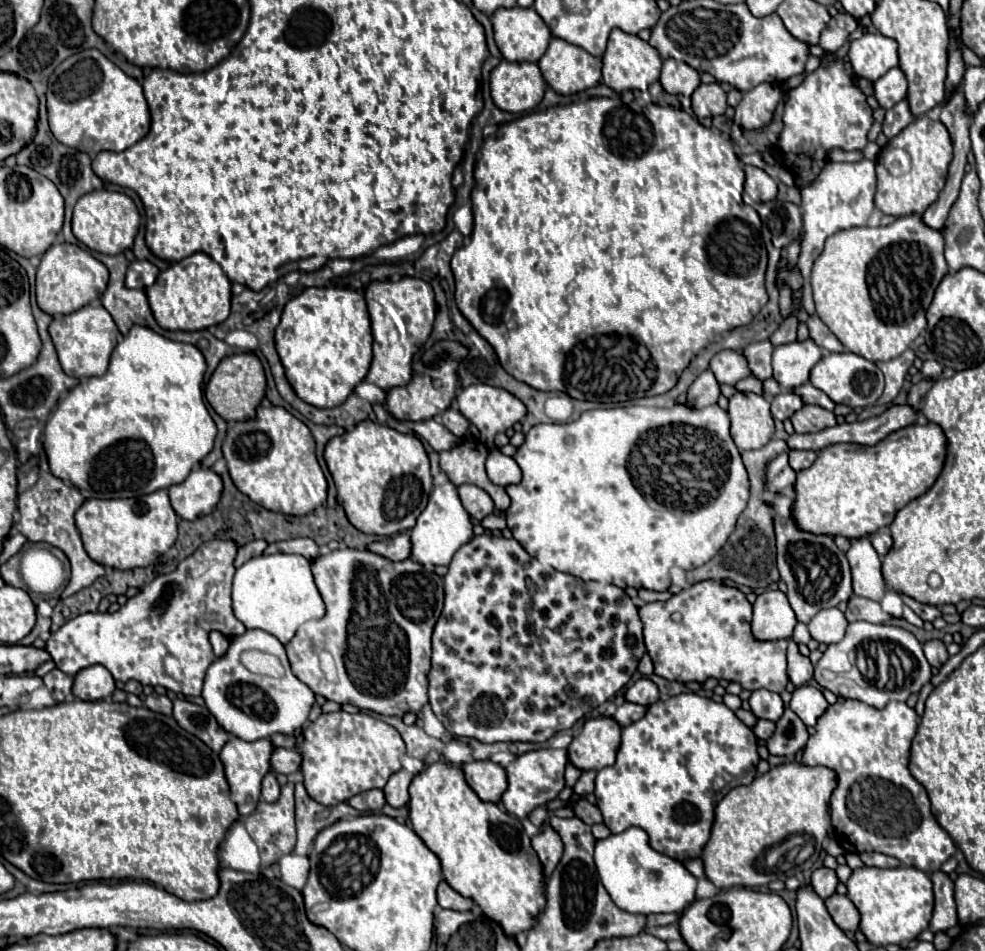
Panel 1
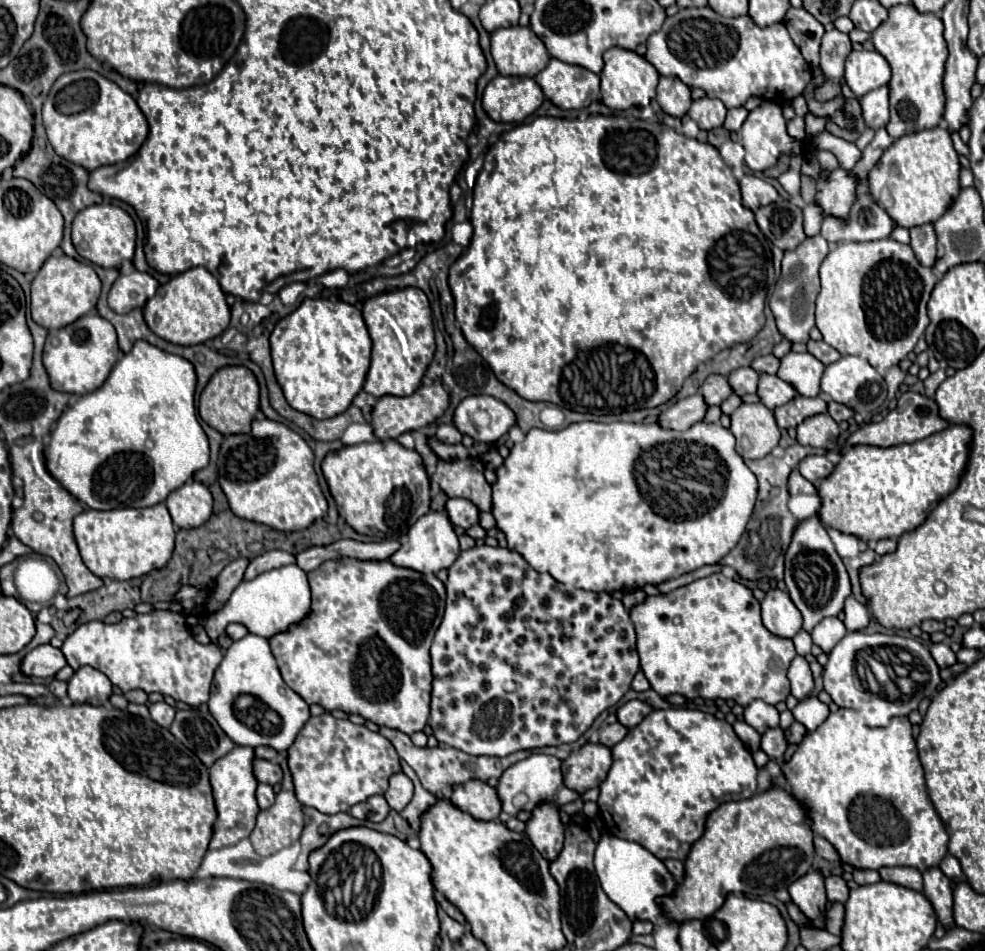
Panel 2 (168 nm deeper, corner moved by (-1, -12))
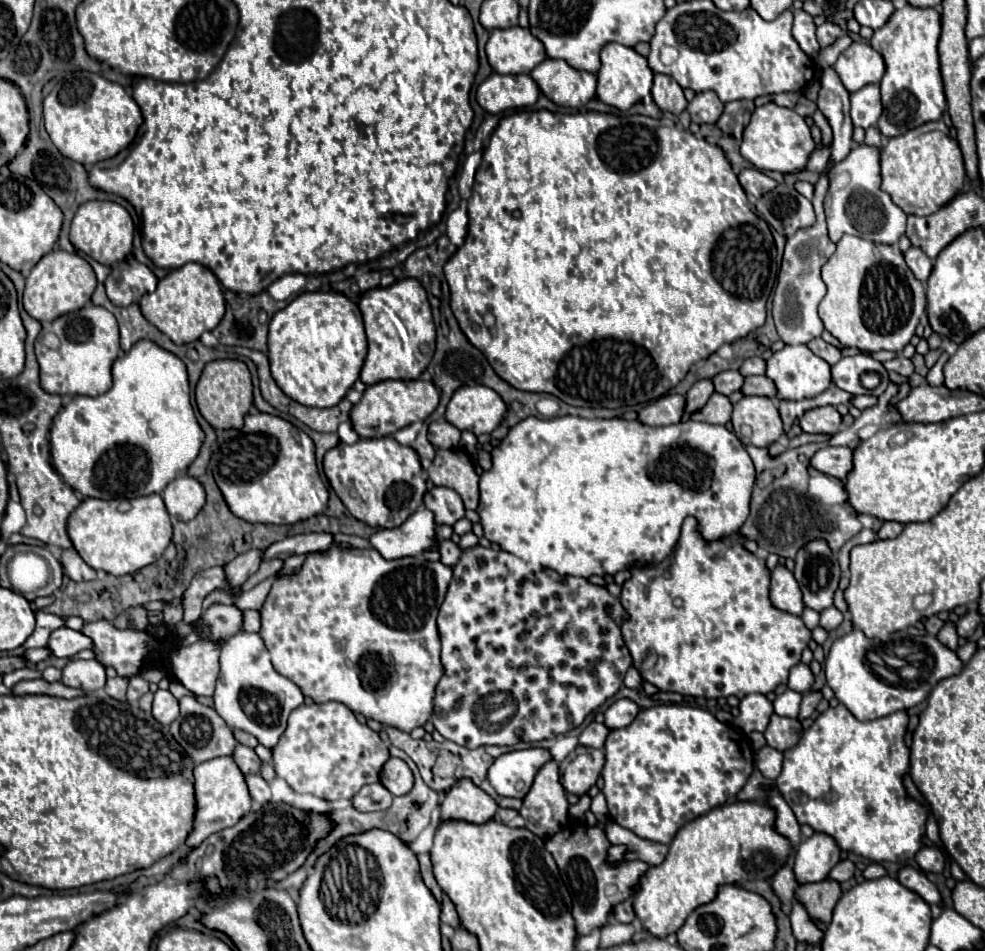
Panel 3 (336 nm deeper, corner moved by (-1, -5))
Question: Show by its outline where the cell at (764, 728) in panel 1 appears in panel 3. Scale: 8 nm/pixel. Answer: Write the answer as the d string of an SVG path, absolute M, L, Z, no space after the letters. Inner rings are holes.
M772 714L768 728L764 730L764 738L768 742L768 746L784 752L788 748L792 748L794 744L798 744L800 736L804 734L804 728L800 724L800 720L796 718L782 718L778 714Z

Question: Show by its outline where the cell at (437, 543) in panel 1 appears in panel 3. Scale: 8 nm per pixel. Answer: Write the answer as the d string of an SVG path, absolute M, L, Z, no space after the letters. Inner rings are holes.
M422 506L398 528L384 528L374 532L370 536L370 542L386 560L418 556L426 548L436 546L434 514Z

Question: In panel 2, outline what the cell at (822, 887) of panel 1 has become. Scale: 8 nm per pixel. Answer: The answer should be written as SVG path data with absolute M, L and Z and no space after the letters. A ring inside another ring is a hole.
M826 877L826 895L828 901L838 901L838 903L846 903L848 899L848 887L846 881L842 877Z

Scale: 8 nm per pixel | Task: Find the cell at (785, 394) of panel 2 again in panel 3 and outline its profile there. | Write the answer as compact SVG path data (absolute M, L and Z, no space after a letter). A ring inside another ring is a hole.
M748 376L748 378L744 378L744 384L742 384L740 392L744 396L768 396L768 398L774 398L776 396L776 386L766 376Z

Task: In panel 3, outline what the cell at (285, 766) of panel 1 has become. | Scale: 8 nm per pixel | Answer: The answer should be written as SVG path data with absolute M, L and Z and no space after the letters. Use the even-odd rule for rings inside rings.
M238 744L238 746L234 748L232 758L234 758L234 762L238 764L238 768L240 768L244 774L256 774L256 772L260 770L260 766L262 766L262 762L258 760L256 752L254 752L252 748L242 746L242 744Z

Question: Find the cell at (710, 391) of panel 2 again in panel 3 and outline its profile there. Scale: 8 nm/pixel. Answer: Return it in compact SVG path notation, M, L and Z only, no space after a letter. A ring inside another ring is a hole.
M698 380L688 392L686 392L686 406L684 406L684 412L688 412L688 414L692 414L692 412L696 412L696 410L700 410L706 402L708 402L708 398L714 394L714 386L712 386L712 382L710 380Z

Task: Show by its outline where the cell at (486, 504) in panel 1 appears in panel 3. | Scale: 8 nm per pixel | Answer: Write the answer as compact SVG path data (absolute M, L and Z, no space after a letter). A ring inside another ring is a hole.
M432 488L424 496L424 506L434 512L436 524L452 526L456 520L464 518L462 498L450 488Z

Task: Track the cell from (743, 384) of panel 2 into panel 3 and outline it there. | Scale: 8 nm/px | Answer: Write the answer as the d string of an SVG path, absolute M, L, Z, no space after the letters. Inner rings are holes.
M726 370L726 372L720 372L712 378L714 390L724 396L730 396L734 390L740 390L742 382L744 382L744 378L736 370Z

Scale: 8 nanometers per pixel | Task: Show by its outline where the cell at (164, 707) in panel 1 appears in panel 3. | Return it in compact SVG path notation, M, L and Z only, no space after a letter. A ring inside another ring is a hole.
M156 690L154 702L152 702L152 716L160 722L170 726L180 714L178 700L170 694L170 690Z

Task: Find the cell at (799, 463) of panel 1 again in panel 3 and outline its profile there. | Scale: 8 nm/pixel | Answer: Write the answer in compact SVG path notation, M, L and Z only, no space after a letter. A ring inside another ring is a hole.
M826 446L818 450L812 458L812 468L844 480L852 470L852 448L848 446Z

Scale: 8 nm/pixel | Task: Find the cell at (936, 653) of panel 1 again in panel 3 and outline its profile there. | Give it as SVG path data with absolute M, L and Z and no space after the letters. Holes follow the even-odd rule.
M944 622L942 630L936 636L942 644L946 644L948 648L958 648L958 634L956 634L956 624L954 622Z

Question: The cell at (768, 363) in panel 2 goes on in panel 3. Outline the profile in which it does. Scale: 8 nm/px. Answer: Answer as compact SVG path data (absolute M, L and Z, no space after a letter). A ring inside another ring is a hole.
M754 356L754 358L748 358L740 370L738 370L742 376L752 376L752 374L764 374L766 372L766 362L760 358L760 356Z

